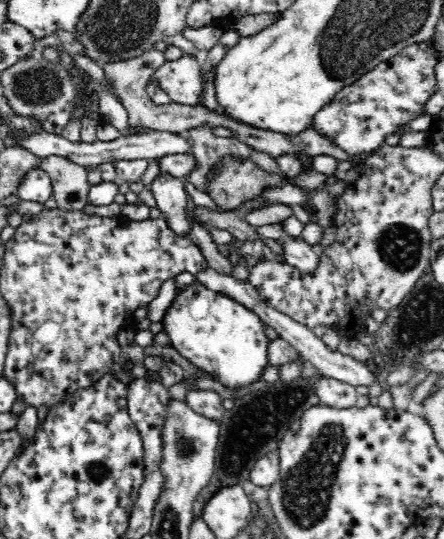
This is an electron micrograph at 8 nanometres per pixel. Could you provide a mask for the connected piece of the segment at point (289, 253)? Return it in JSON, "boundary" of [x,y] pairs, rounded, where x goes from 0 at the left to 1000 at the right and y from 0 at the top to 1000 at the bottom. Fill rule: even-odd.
{"boundary":[[[642,434],[635,442],[637,471],[628,479],[669,497],[676,506],[698,510],[716,492],[718,466],[685,449],[680,440],[651,440]]]}

